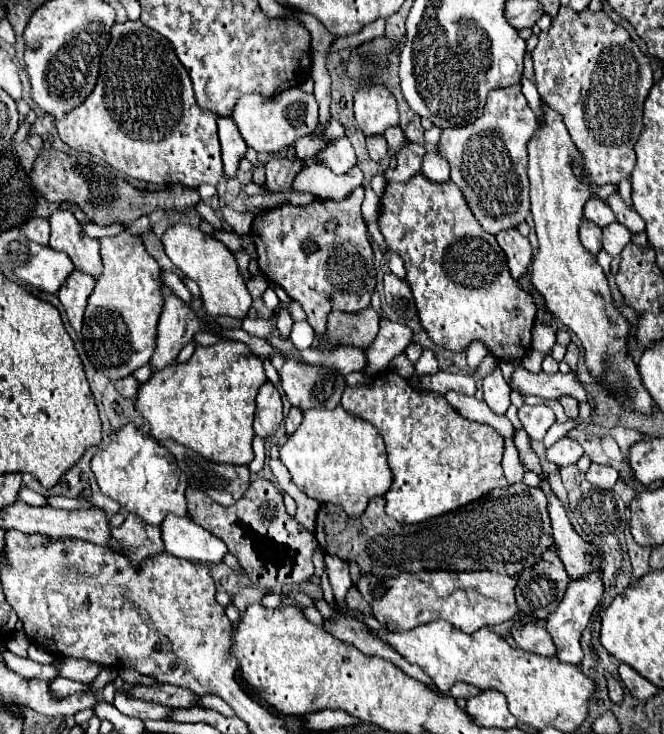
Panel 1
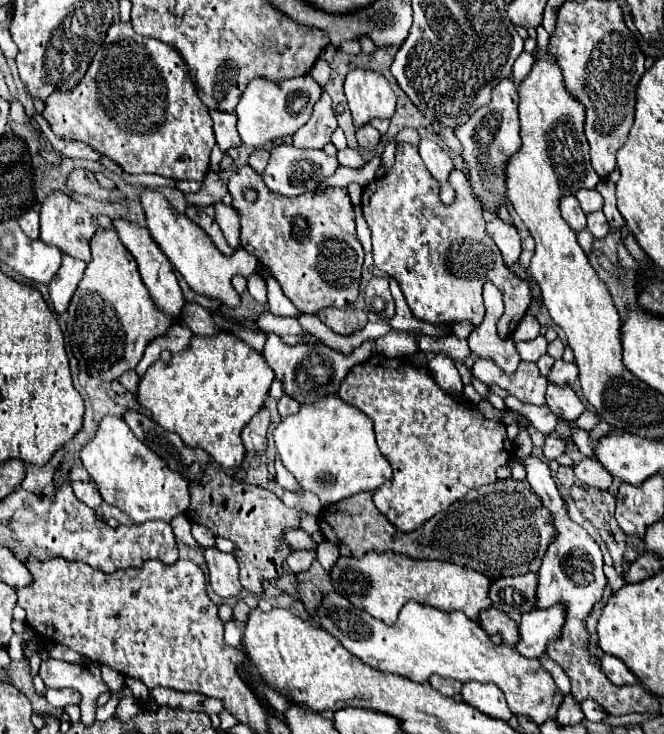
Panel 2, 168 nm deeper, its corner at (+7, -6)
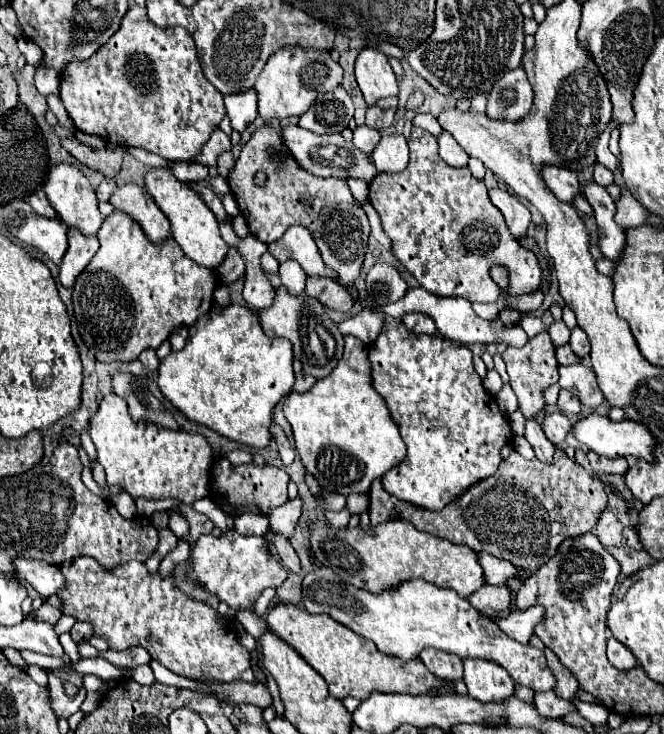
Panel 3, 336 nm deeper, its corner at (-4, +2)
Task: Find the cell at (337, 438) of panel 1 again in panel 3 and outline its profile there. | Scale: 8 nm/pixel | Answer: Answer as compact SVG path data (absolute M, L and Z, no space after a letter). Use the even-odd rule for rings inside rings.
M353 335L345 337L345 353L335 371L327 379L317 381L311 391L303 395L289 393L283 403L283 413L285 419L291 423L295 449L305 469L317 479L323 489L331 493L341 493L345 497L351 493L367 493L373 479L383 477L391 467L399 465L405 459L405 443L401 441L401 435L389 417L383 397L371 387L367 347L361 339Z

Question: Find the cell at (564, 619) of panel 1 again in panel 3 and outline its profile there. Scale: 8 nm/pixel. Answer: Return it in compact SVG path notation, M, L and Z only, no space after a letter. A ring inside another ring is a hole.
M535 605L529 607L525 611L517 611L513 609L509 613L509 617L503 619L495 619L497 625L501 627L503 633L507 633L509 637L513 637L519 643L529 643L529 639L535 635L535 627L545 619L545 607Z

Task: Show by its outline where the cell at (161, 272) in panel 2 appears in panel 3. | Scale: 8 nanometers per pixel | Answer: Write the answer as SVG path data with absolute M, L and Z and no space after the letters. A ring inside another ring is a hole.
M137 185L117 187L109 203L117 211L123 211L131 219L135 219L151 243L159 245L171 237L165 215L159 211L159 207L155 207L155 201L151 199L151 195L147 195L145 189Z

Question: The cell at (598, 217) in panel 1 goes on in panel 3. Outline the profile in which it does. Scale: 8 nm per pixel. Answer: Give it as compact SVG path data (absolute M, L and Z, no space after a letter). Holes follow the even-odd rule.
M595 163L593 179L595 179L597 185L601 185L601 187L609 187L609 185L613 183L613 173L611 173L607 167L603 167L601 163Z

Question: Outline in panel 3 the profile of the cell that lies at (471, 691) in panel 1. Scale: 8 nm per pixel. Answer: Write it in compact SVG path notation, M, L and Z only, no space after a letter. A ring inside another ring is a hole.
M427 649L427 651L423 651L423 655L419 655L419 659L425 663L425 667L435 677L441 677L447 681L461 681L463 679L463 661L457 655Z

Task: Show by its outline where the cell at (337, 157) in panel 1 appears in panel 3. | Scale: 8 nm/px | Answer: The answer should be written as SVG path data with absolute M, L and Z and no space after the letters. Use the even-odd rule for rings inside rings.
M367 125L355 127L355 131L353 131L353 145L359 151L363 151L365 155L369 155L369 157L373 153L375 145L379 143L379 139L381 139L381 133L375 131L375 129L371 129L371 127L367 127Z

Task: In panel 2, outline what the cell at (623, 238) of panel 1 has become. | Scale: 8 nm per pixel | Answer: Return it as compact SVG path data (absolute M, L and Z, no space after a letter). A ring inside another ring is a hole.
M594 211L594 213L588 213L586 217L588 217L588 231L590 231L596 239L606 237L606 233L608 233L610 227L608 227L608 221L606 221L604 213L602 213L602 211Z

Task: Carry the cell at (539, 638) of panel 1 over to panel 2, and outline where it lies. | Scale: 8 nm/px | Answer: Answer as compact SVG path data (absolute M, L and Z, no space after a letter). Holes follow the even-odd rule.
M490 607L488 611L484 611L484 615L480 615L478 623L482 629L486 629L486 633L500 635L504 639L504 643L510 647L518 639L518 625L508 615L504 615L504 611L498 611L496 607Z

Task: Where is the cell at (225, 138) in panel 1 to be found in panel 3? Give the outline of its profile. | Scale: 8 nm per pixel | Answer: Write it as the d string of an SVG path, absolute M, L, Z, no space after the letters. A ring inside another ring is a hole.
M255 89L239 93L239 95L225 95L225 109L227 109L227 117L231 119L231 127L243 133L247 125L253 123L257 117Z

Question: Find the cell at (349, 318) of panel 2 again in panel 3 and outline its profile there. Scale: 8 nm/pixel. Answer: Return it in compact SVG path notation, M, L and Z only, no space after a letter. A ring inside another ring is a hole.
M307 277L307 295L319 299L325 307L341 311L341 313L351 313L353 309L353 295L349 289L341 287L333 279L327 277Z

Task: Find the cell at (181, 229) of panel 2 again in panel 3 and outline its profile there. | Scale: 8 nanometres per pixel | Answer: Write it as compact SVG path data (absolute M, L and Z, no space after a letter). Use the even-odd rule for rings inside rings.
M167 169L149 171L145 175L145 185L149 195L157 203L157 207L167 215L171 223L171 235L179 243L179 247L185 251L185 255L203 267L209 267L209 269L219 267L227 257L229 245L221 239L219 221L215 219L211 209L199 199L199 195L193 189L189 189L185 183L175 179L175 175Z

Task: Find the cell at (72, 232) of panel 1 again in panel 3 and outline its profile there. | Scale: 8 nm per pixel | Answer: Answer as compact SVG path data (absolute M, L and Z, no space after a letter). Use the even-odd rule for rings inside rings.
M61 163L61 165L53 167L53 171L49 171L49 175L47 175L43 189L45 189L45 195L51 203L51 207L57 211L57 217L67 227L73 227L73 229L81 231L83 235L91 235L91 237L97 235L97 231L103 223L103 215L99 213L99 201L97 201L93 187L89 185L85 175L75 165Z

